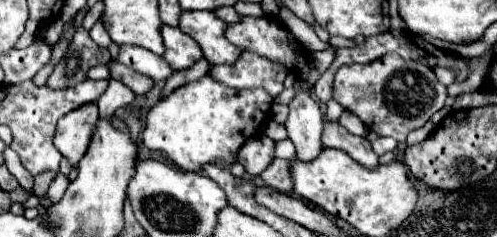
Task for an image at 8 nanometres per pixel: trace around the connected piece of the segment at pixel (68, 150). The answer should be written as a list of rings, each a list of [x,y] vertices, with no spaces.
[[[95,103],[79,107],[79,111],[71,111],[67,117],[59,119],[53,143],[59,149],[59,153],[69,159],[71,167],[77,167],[77,163],[81,161],[81,155],[89,145],[89,137],[97,119],[99,111]]]

